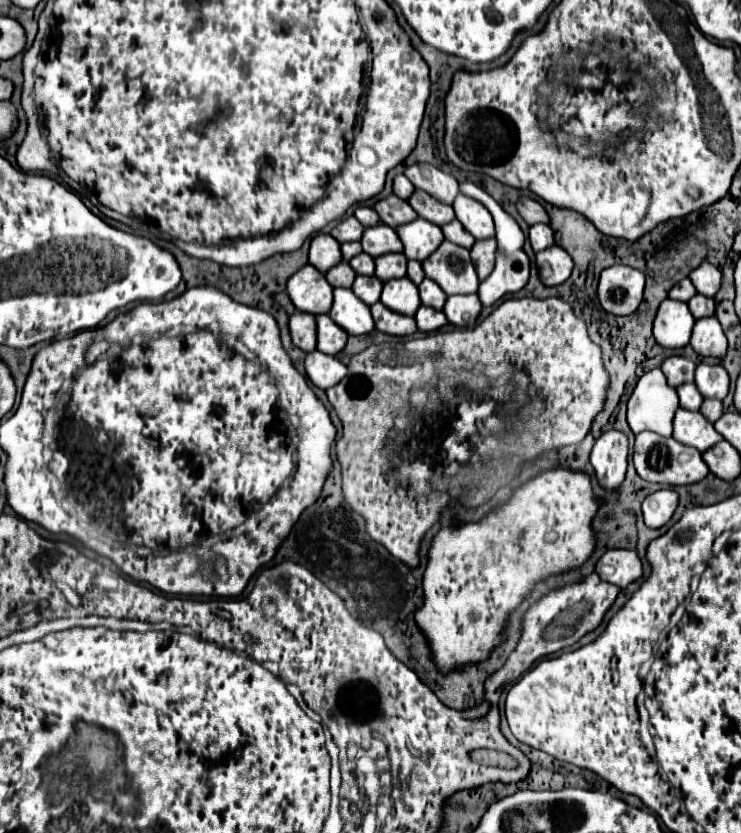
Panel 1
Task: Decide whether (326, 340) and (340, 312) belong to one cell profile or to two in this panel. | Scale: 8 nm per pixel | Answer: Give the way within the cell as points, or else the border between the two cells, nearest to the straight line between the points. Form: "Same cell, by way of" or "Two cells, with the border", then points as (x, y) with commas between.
Two cells, with the border (328, 314), (328, 316), (335, 323), (337, 323), (339, 327), (342, 327), (350, 336)

